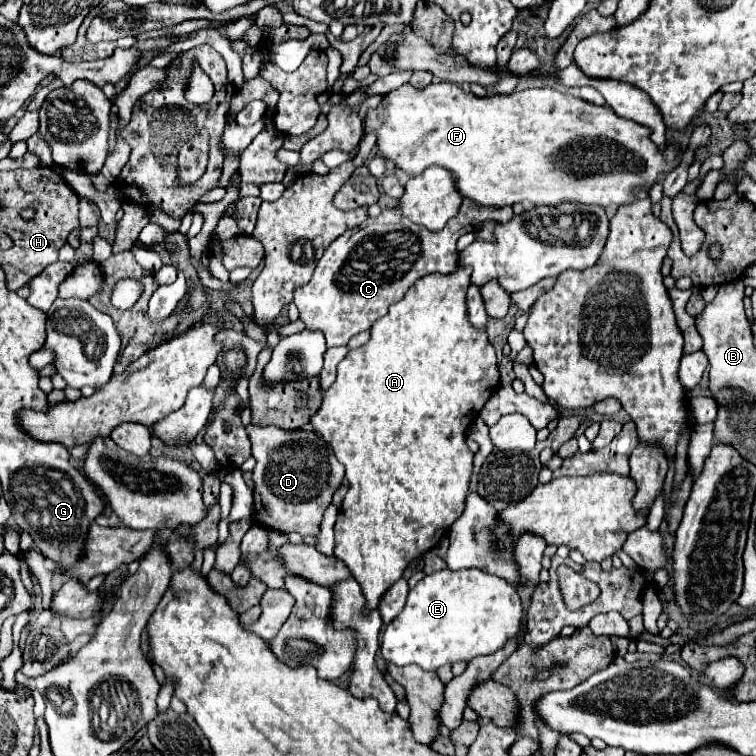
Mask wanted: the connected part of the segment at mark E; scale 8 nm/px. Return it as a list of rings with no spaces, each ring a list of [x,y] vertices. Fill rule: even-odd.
[[[443,569],[437,573],[427,575],[409,591],[407,603],[403,611],[385,627],[381,637],[381,655],[387,663],[395,663],[399,667],[415,663],[421,669],[435,671],[447,663],[459,663],[459,661],[471,661],[477,655],[489,655],[499,649],[509,639],[517,639],[519,643],[523,637],[515,637],[523,627],[523,603],[515,591],[513,585],[503,581],[501,577],[495,577],[491,573],[483,573],[481,569]]]

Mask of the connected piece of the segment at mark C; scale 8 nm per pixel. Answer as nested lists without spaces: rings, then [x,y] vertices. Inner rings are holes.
[[[471,199],[463,201],[457,217],[449,219],[441,231],[423,229],[401,215],[399,207],[381,211],[379,217],[367,217],[359,227],[349,229],[337,237],[319,259],[311,281],[295,291],[295,301],[309,331],[321,331],[327,339],[327,348],[347,345],[349,339],[387,313],[391,303],[403,299],[407,289],[429,273],[453,273],[457,269],[455,243],[459,235],[473,231],[483,221],[509,221],[511,207],[491,209]]]

